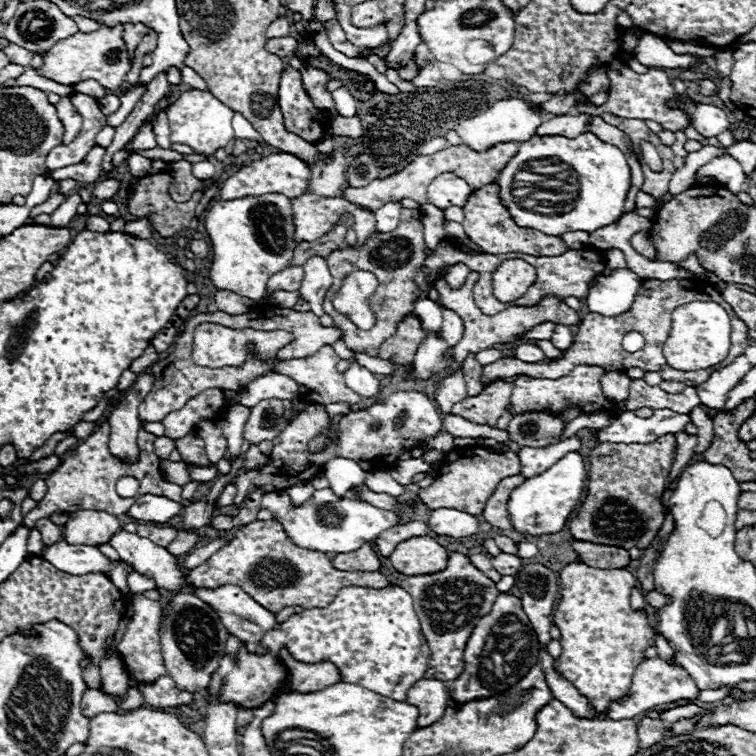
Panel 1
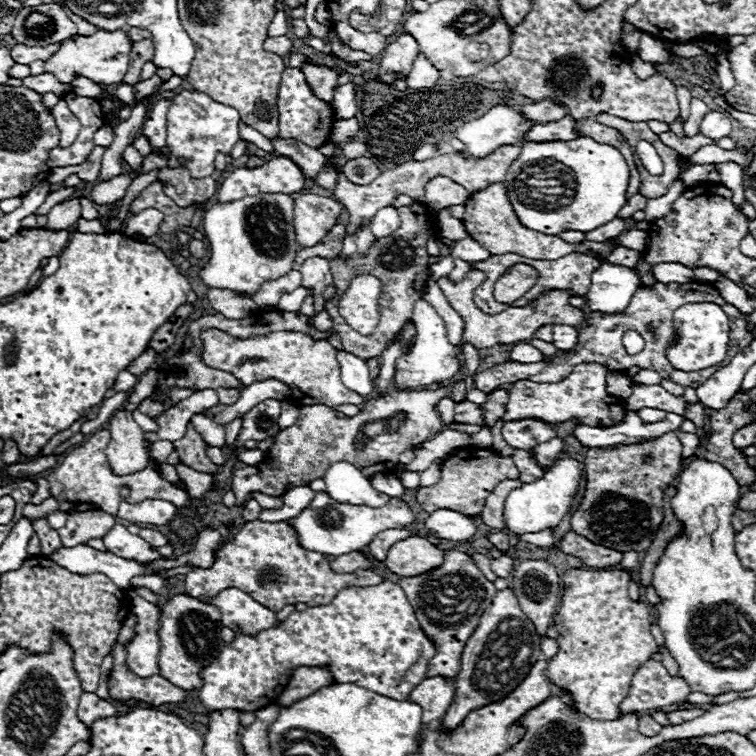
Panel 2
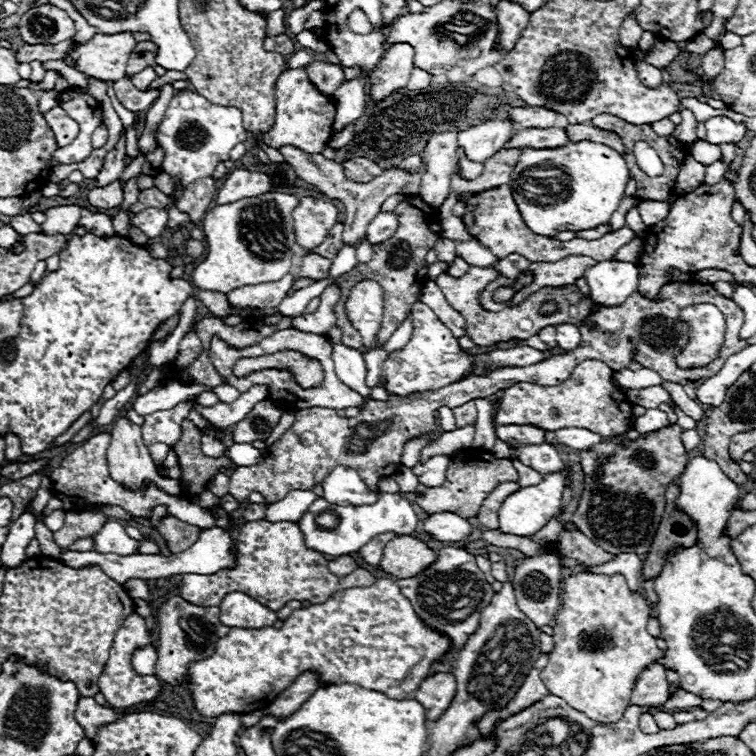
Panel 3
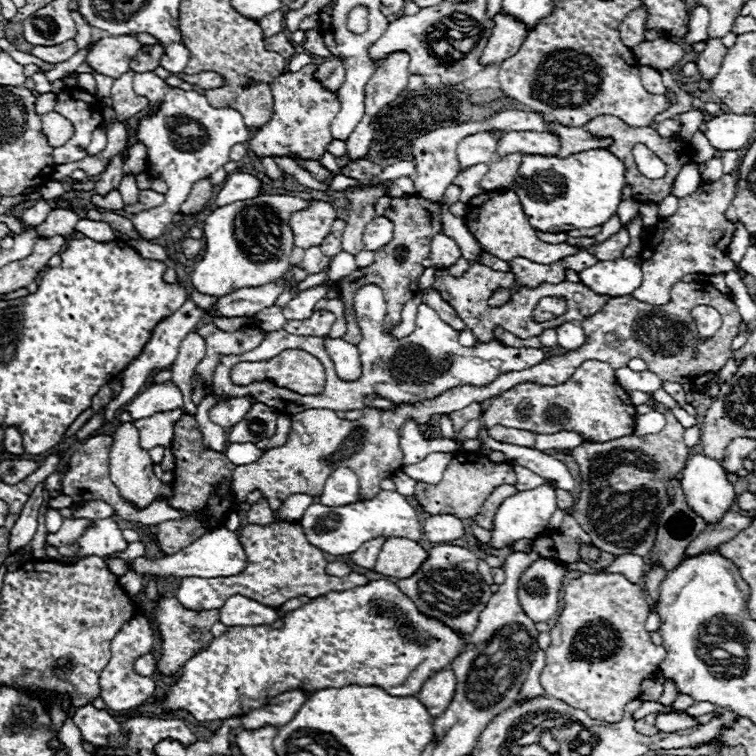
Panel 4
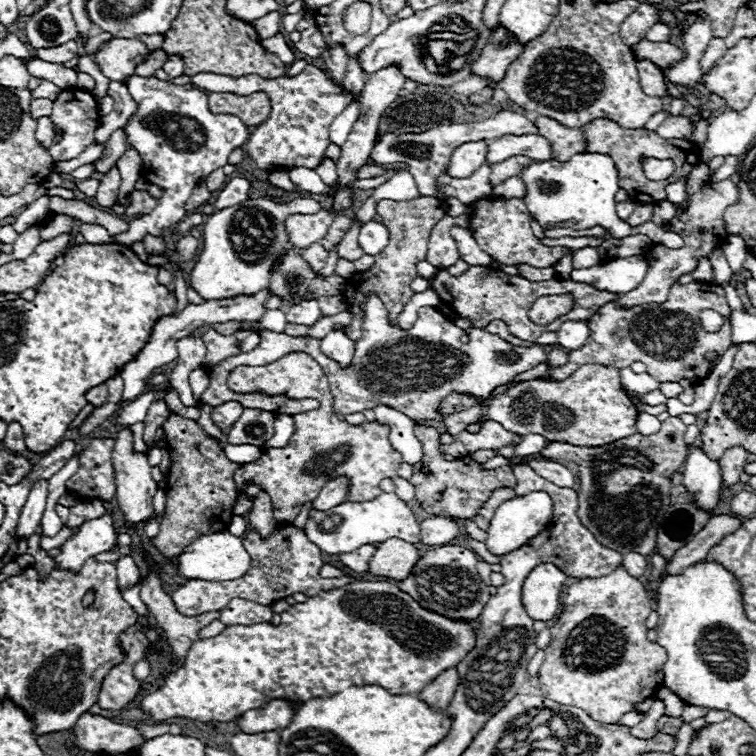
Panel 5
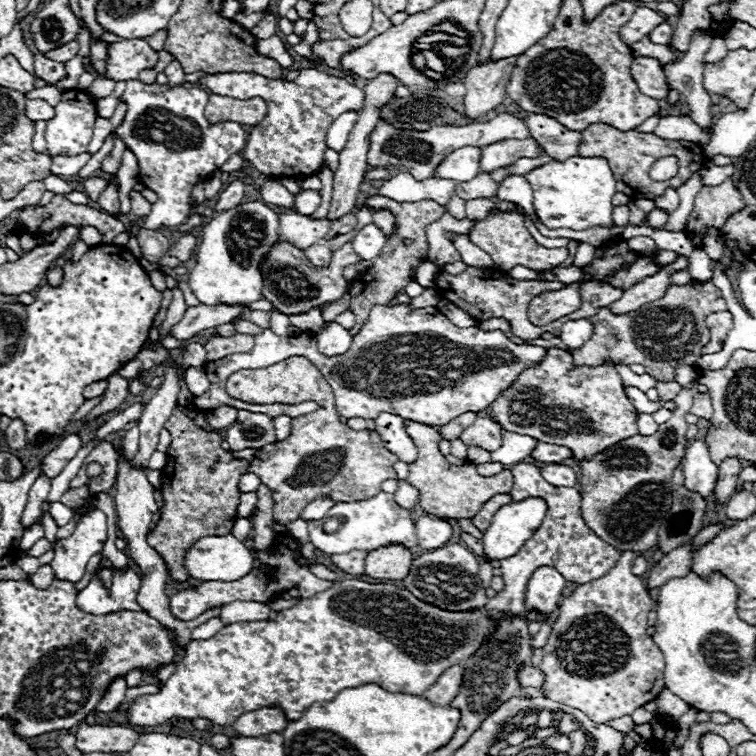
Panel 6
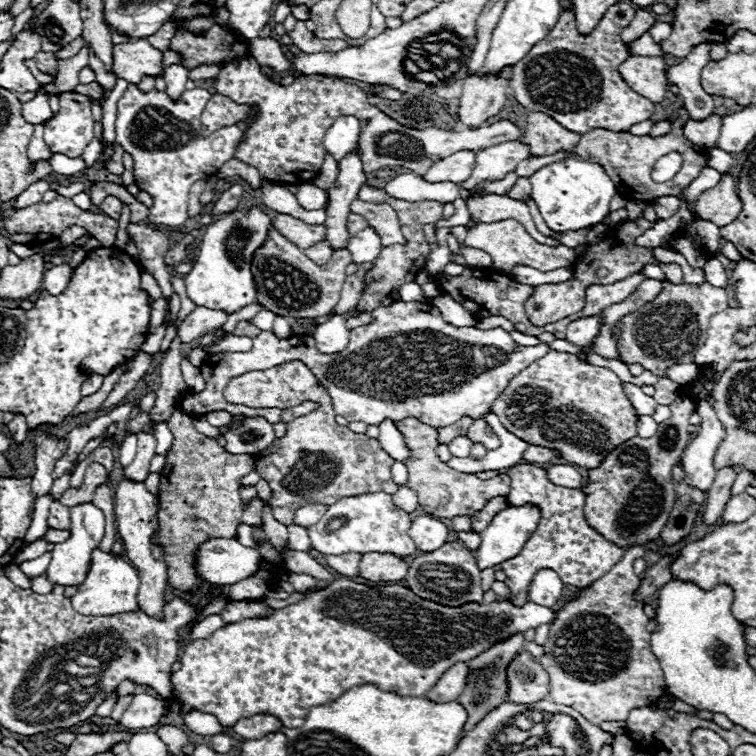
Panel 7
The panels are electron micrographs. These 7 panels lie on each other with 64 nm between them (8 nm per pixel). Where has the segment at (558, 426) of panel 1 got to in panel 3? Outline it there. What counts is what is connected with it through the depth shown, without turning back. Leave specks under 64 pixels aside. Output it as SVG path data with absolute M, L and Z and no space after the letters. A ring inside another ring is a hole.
M510 424L510 426L496 426L496 436L510 444L510 446L524 446L524 444L542 444L542 438L544 438L544 430L540 428L534 428L534 426L516 426L516 424Z

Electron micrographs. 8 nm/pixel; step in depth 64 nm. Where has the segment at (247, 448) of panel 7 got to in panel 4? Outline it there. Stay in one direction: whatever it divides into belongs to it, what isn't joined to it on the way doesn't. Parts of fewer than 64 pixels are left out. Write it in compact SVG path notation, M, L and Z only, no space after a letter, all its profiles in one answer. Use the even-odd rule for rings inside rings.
M254 404L248 410L248 416L244 416L244 420L240 420L240 424L230 428L228 442L256 444L264 438L272 438L276 432L276 418L278 418L278 412L274 408L268 408L264 404Z

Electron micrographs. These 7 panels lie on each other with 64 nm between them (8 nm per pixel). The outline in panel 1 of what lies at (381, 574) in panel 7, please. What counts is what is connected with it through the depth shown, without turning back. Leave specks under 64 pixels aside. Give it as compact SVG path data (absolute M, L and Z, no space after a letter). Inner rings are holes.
M414 536L400 542L388 560L396 572L416 576L444 570L448 552L444 546L440 546L428 536Z

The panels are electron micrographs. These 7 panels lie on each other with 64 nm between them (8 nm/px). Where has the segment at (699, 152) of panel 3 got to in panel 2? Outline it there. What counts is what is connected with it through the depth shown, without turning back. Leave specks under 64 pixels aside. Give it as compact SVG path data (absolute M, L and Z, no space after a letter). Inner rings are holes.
M702 146L698 152L694 152L690 156L690 162L692 164L716 164L716 162L724 162L724 160L734 160L732 154L724 152L722 148L718 146Z

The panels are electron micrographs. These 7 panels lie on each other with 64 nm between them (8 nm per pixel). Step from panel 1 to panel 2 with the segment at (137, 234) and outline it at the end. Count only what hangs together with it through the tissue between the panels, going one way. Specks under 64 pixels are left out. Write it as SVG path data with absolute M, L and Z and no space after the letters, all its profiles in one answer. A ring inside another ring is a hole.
M144 210L144 212L132 216L132 220L128 222L126 234L136 234L138 232L138 234L150 238L150 236L158 234L162 220L164 220L164 214L160 210Z

